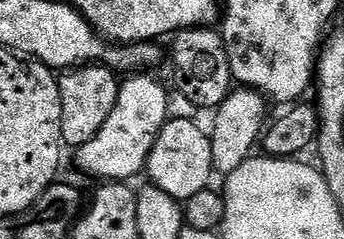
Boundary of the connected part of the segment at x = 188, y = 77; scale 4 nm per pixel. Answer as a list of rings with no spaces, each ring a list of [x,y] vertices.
[[[211,25],[187,27],[183,31],[176,31],[170,43],[169,63],[171,59],[171,67],[175,70],[174,90],[185,93],[185,97],[189,97],[189,101],[193,101],[193,105],[201,109],[219,108],[233,90],[229,53],[225,53],[222,34]]]

